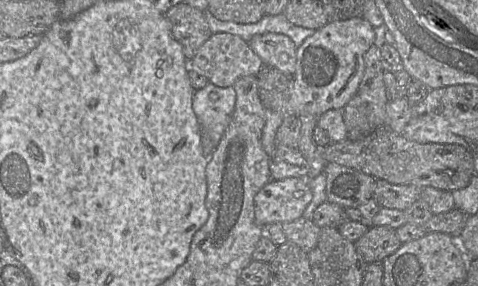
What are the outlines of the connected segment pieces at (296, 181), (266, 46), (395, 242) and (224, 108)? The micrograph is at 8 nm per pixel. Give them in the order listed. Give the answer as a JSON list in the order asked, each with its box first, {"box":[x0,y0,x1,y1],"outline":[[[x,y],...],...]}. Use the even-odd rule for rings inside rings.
[{"box":[254,177,312,228],"outline":[[[306,177],[272,179],[254,197],[255,223],[266,228],[274,223],[293,222],[303,217],[312,197]]]},{"box":[248,33,297,77],"outline":[[[264,33],[253,36],[248,43],[264,65],[275,67],[285,75],[293,77],[297,47],[290,37],[278,33]]]},{"box":[354,226,402,264],"outline":[[[370,226],[354,243],[357,252],[367,264],[382,263],[402,245],[396,230],[388,226]]]},{"box":[192,82,236,145],"outline":[[[211,82],[195,90],[192,107],[201,129],[205,131],[212,142],[217,145],[231,120],[236,101],[236,91],[233,86],[219,87]],[[210,93],[218,94],[216,101],[209,99]]]}]

